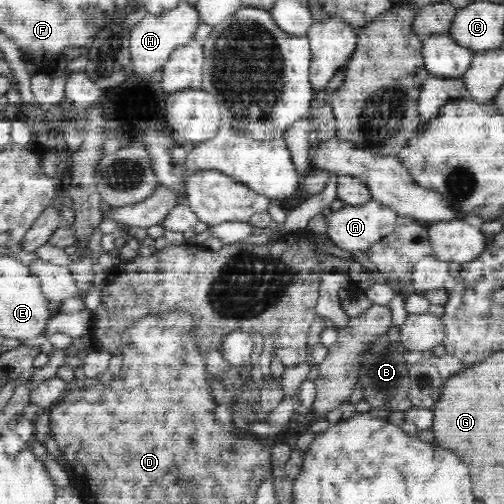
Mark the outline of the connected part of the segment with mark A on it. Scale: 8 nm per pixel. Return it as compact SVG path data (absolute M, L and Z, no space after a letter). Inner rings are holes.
M372 199L367 201L366 204L345 205L332 212L328 217L326 235L338 248L350 253L356 250L367 251L374 242L378 242L384 236L394 232L398 221L400 221L400 216L393 208Z

